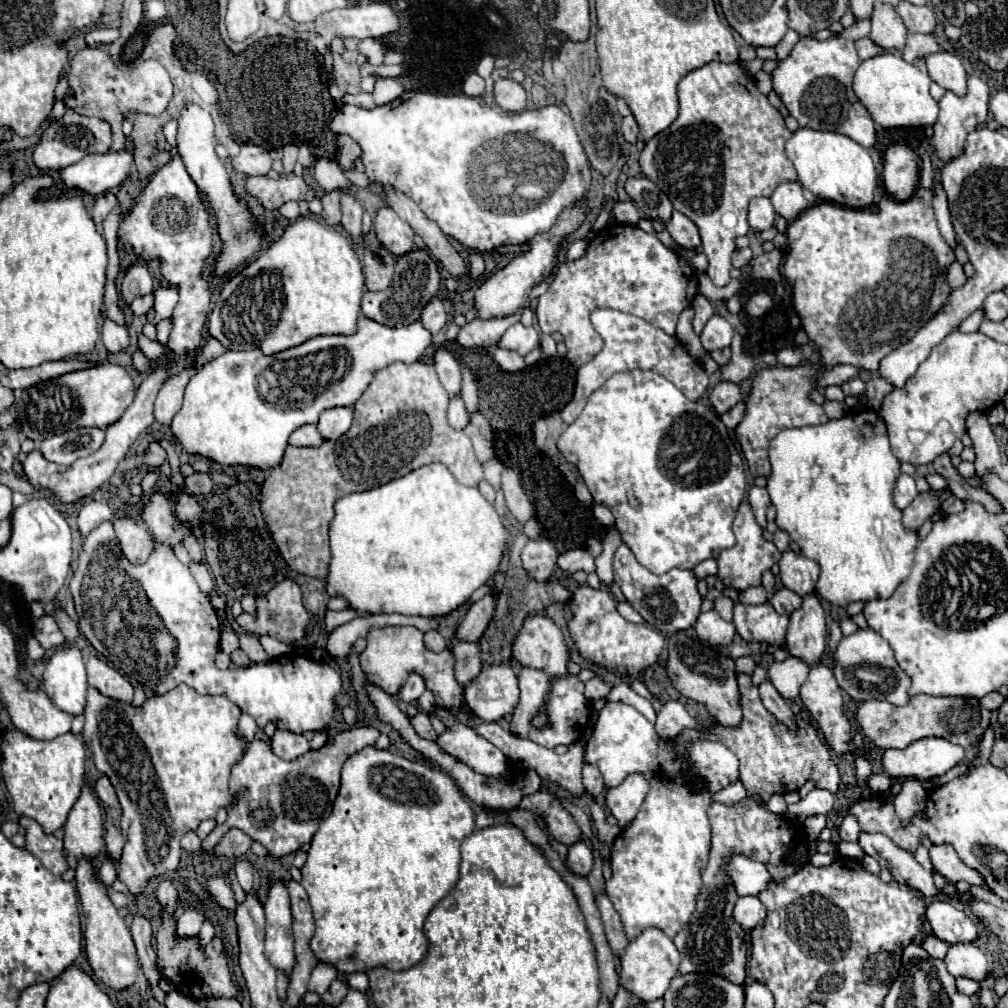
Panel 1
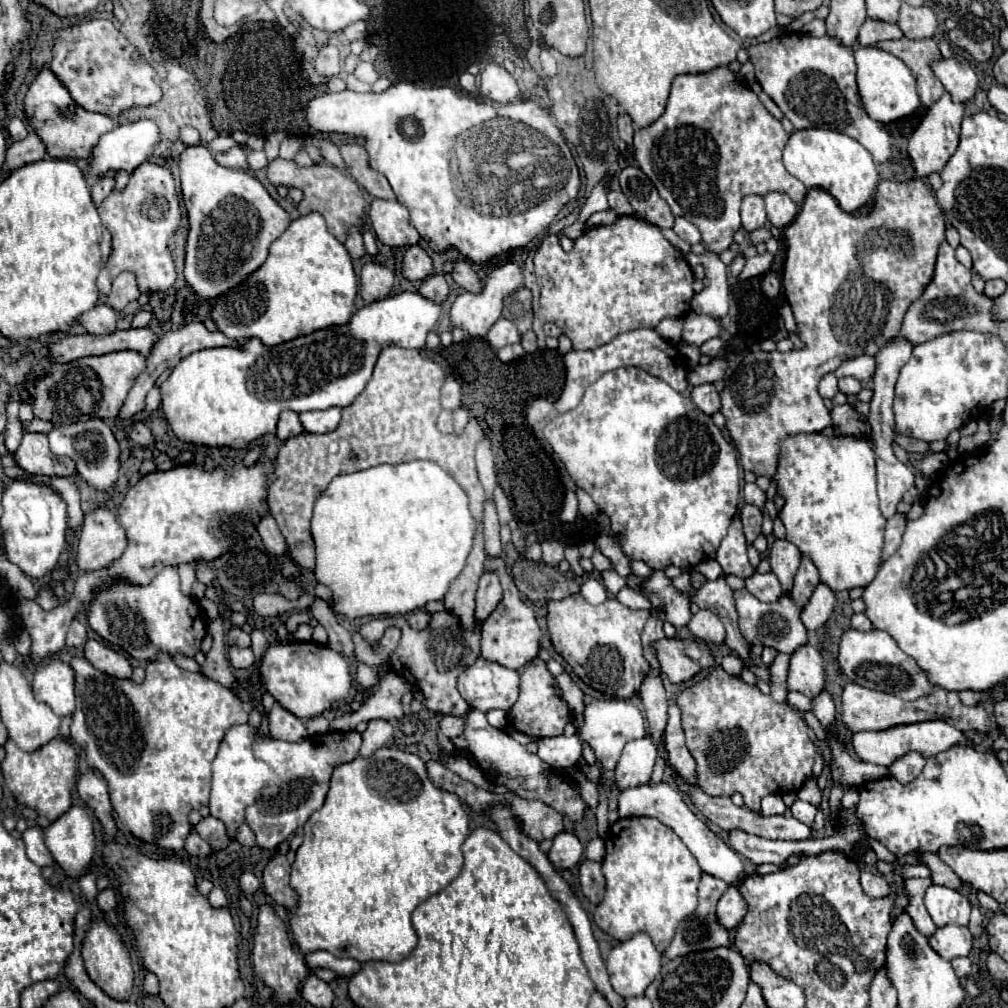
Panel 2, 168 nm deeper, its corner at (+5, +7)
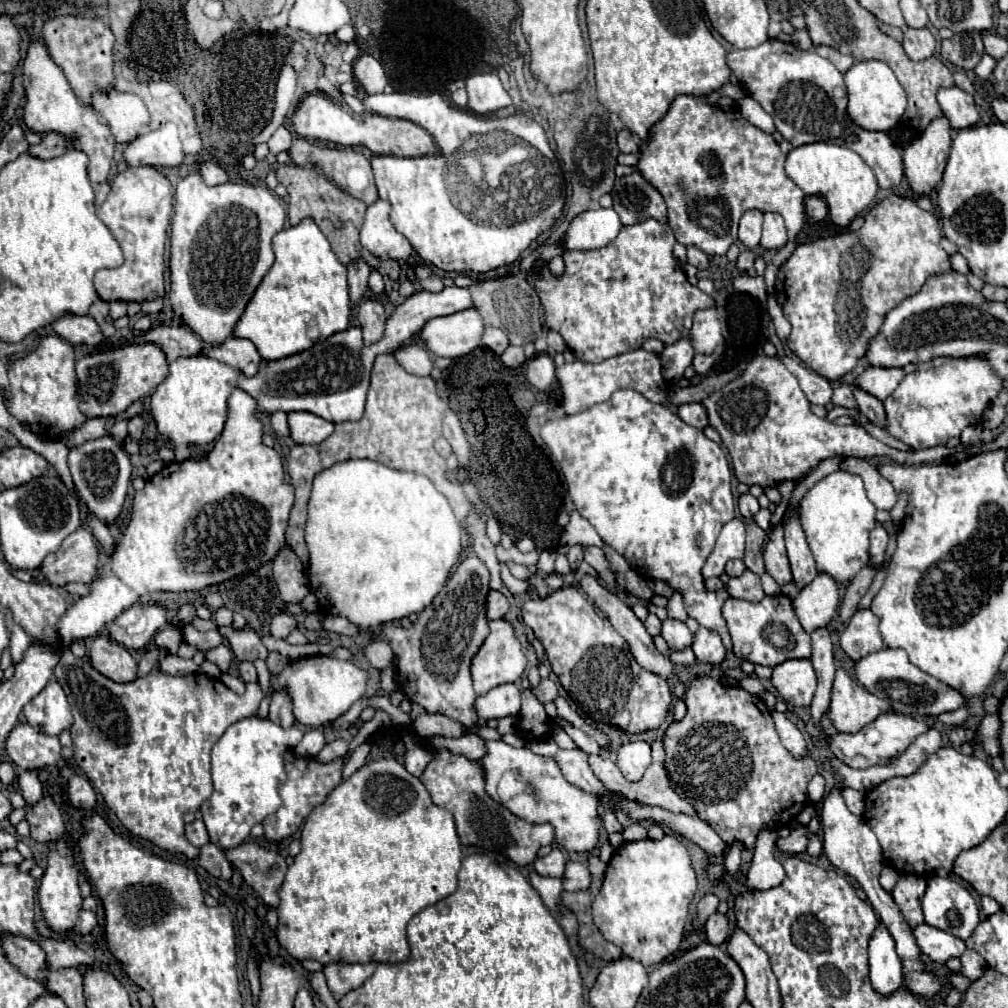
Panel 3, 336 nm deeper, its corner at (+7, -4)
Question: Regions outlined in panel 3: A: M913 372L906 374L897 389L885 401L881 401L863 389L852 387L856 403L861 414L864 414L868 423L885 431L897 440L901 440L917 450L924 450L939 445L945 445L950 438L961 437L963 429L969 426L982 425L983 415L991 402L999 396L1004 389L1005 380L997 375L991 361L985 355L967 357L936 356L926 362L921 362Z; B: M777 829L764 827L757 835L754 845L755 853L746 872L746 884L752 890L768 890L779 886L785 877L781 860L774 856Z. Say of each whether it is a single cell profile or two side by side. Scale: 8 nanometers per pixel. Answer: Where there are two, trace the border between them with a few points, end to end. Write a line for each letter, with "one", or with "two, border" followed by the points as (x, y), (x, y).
A: two, border (883, 401), (886, 420), (885, 428)
B: one

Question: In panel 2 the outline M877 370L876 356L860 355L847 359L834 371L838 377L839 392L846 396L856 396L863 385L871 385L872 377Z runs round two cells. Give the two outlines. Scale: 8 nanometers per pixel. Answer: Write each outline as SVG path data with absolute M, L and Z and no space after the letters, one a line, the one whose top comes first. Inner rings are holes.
M860 355L843 361L834 374L838 378L853 377L862 385L871 385L875 370L877 370L876 356Z
M853 377L838 378L838 380L839 392L843 393L846 396L858 395L859 391L861 391L861 388L863 386L861 382L857 381L857 379L854 379Z

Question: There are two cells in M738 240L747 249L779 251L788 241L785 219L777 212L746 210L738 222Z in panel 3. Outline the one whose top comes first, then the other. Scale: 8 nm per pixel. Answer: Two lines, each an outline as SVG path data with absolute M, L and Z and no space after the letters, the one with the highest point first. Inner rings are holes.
M746 210L738 222L738 240L747 249L759 250L762 237L762 222L764 212L759 210Z
M777 212L764 213L760 248L779 251L785 247L787 241L788 230L785 227L785 219L783 216Z

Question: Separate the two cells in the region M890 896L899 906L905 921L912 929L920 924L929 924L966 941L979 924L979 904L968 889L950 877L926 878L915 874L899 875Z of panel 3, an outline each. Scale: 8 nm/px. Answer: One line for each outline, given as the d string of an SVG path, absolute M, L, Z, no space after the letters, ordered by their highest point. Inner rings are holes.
M915 874L899 875L890 896L893 897L905 921L909 926L917 928L924 924L924 915L921 911L921 900L927 890L927 878Z
M950 877L927 878L927 890L921 900L924 924L949 932L966 941L979 924L979 904L973 898L968 889Z

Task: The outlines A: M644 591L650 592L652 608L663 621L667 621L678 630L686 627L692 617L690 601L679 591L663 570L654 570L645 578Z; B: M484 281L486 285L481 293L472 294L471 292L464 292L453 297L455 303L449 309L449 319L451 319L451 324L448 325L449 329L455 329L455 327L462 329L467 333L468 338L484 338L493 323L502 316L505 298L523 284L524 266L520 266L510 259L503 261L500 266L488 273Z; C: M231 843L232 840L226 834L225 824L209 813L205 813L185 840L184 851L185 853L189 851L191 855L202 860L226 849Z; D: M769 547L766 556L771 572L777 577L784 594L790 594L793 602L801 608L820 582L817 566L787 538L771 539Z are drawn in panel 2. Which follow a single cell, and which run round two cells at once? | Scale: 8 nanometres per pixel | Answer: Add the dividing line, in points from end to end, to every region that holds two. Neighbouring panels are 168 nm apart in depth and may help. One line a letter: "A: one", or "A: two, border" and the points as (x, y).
A: one
B: one
C: two, border (193, 830), (205, 840), (215, 852)
D: two, border (802, 554), (797, 564), (790, 593)

